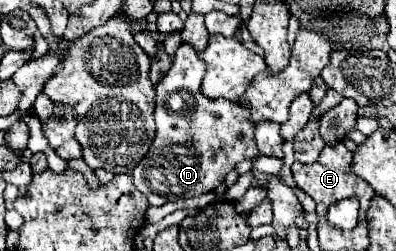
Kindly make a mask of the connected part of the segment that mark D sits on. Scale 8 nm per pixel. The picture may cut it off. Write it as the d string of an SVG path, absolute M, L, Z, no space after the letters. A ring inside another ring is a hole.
M179 44L173 54L173 66L155 86L157 134L143 168L133 170L135 186L153 206L211 192L241 160L259 156L253 138L255 124L249 110L231 100L211 100L203 96L203 76L205 64L199 60L195 48L191 44Z

